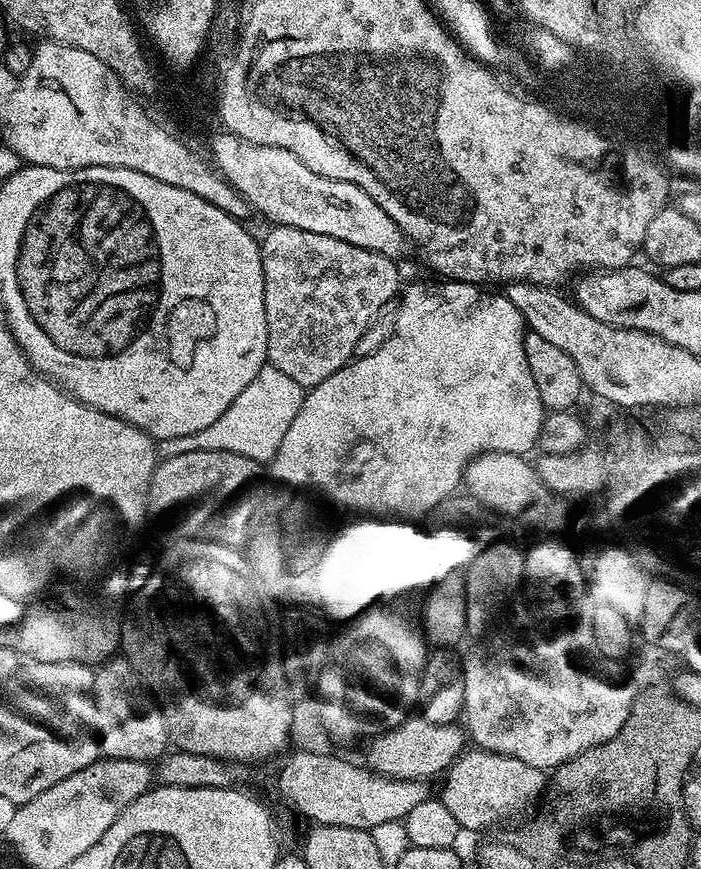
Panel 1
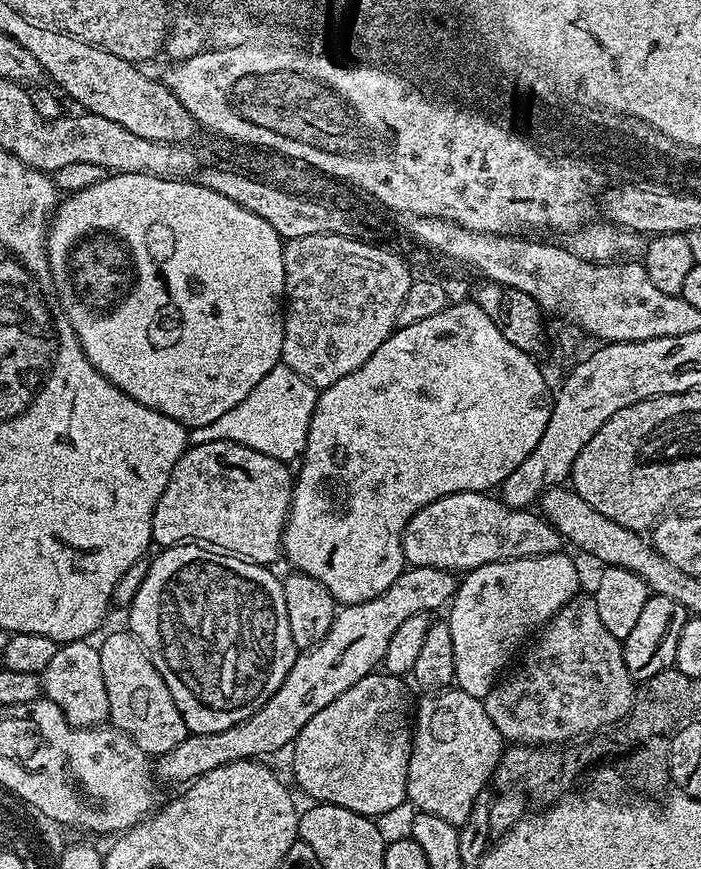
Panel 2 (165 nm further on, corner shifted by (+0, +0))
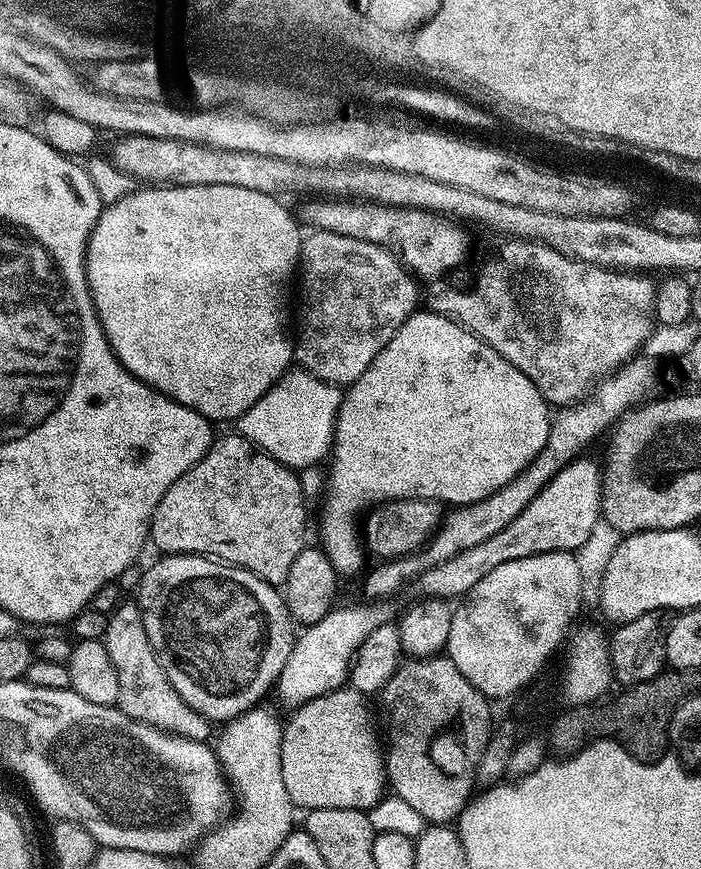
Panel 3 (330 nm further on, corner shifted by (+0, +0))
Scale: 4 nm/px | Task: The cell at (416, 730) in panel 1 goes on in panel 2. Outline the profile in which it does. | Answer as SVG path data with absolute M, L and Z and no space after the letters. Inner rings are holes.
M377 670L318 710L292 743L292 772L297 784L319 803L345 806L363 816L378 817L407 801L412 753L412 705L403 677Z

